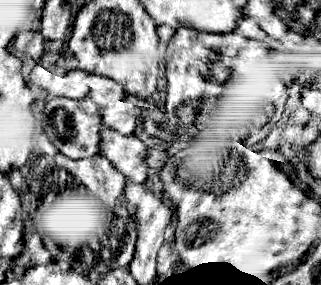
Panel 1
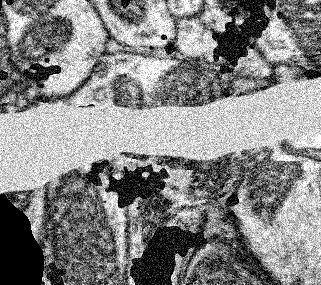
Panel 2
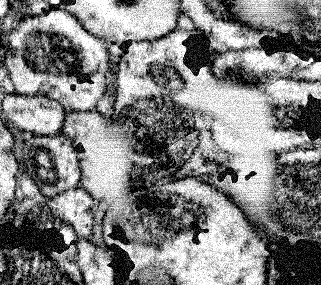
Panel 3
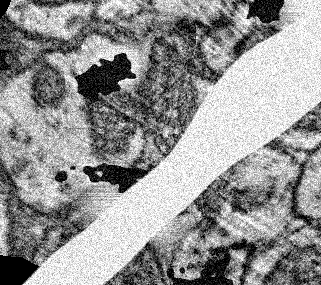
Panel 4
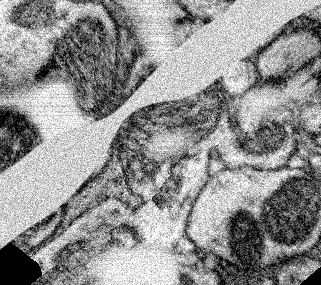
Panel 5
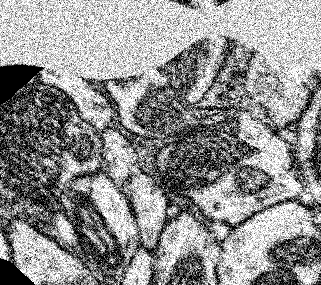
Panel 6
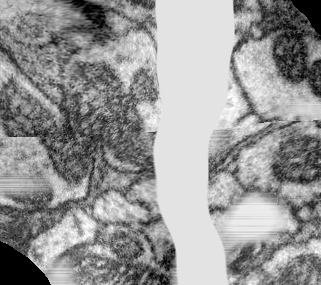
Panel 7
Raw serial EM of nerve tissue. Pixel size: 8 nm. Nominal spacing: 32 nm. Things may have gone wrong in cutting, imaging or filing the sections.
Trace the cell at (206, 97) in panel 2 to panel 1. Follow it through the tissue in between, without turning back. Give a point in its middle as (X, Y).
(219, 88)

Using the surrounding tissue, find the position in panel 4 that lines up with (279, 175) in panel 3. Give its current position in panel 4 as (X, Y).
(149, 272)

